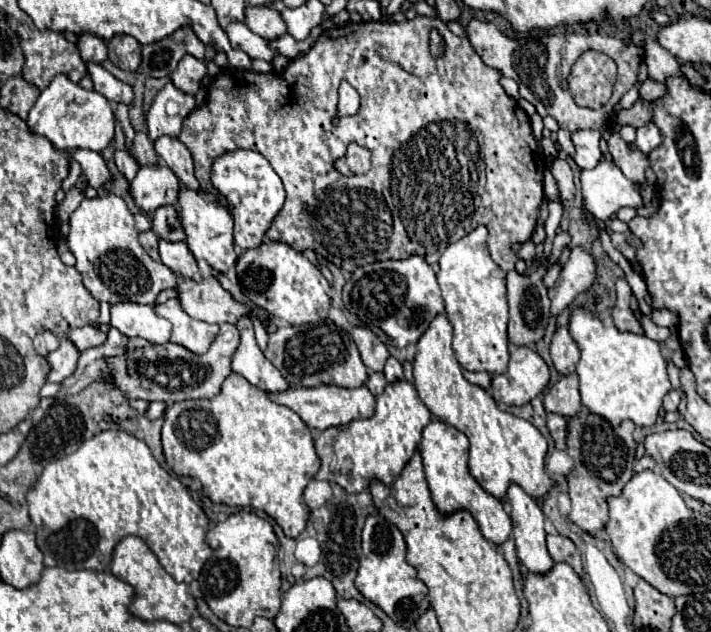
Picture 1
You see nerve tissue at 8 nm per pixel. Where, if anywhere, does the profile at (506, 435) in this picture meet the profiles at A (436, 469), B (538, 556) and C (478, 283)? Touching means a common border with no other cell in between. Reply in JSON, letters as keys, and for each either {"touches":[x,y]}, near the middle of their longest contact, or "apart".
{"A":{"touches":[468,460]},"B":{"touches":[522,489]},"C":{"touches":[452,341]}}

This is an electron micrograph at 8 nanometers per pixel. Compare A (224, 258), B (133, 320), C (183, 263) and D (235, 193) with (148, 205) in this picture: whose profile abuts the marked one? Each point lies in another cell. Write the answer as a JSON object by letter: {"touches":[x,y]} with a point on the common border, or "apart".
{"A":{"touches":[178,196]},"B":"apart","C":"apart","D":"apart"}

